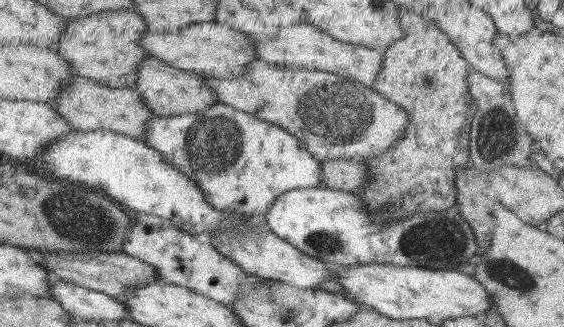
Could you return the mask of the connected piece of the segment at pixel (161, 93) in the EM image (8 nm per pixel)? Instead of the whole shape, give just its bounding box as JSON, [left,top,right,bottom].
[134,57,218,116]

